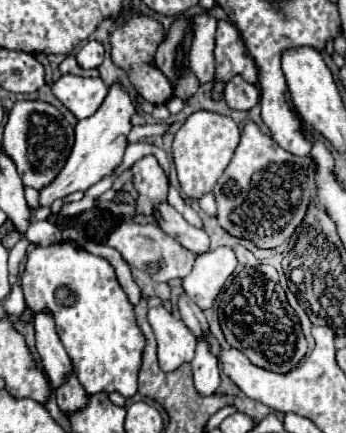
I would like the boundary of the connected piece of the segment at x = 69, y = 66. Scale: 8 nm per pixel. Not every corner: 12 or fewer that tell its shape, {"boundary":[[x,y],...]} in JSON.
{"boundary":[[73,56],[61,62],[61,74],[99,76],[97,70],[79,68]]}

